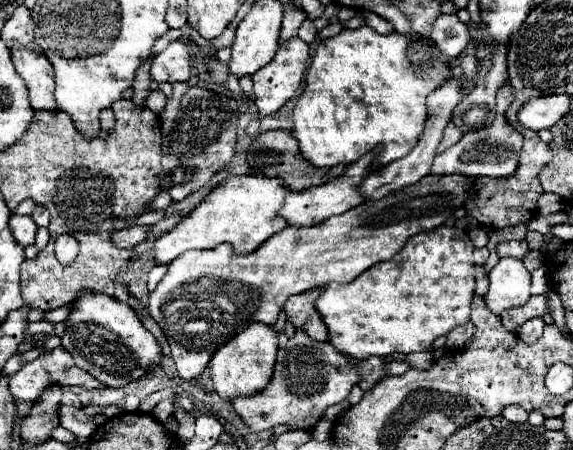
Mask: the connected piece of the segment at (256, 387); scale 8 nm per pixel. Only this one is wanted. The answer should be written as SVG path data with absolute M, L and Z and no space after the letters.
M251 324L245 332L237 334L231 342L219 348L211 362L209 372L215 390L225 398L231 400L239 394L255 394L269 382L273 374L273 364L277 356L277 332L275 328L265 328L265 324Z

